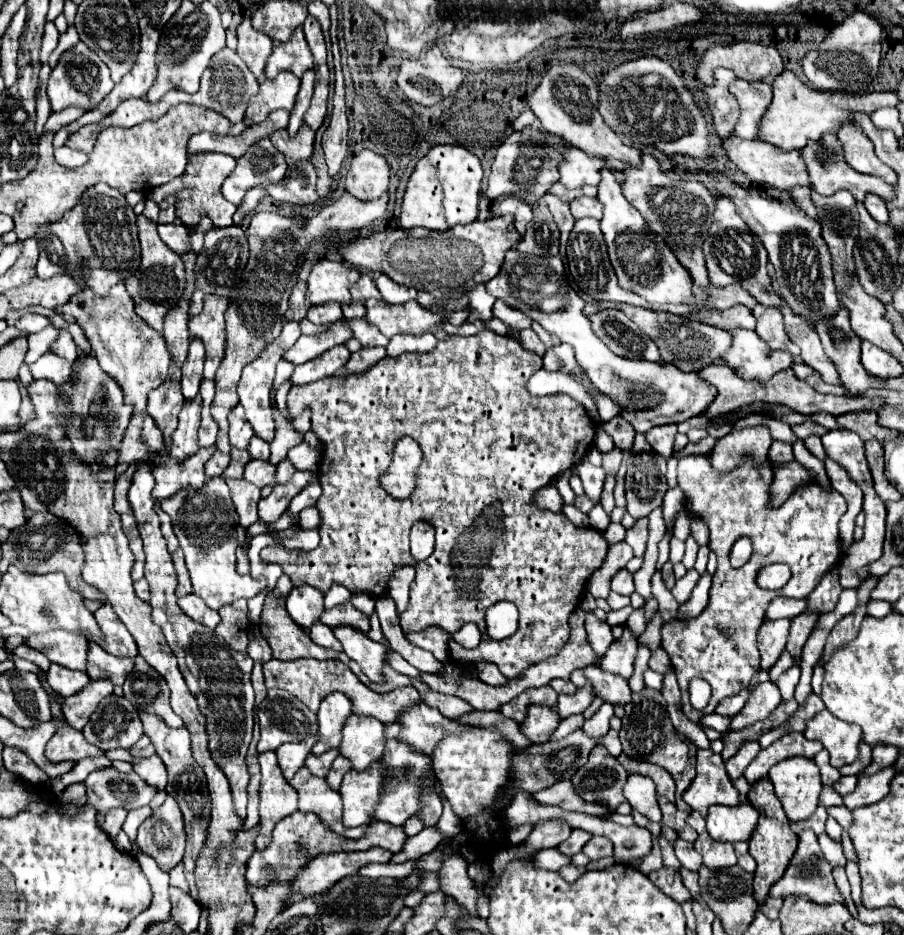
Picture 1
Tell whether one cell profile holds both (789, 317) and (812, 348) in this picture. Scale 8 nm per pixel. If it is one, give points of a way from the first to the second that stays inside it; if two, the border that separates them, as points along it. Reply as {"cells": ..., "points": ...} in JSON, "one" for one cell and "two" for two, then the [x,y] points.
{"cells":"one","points":[[798,334]]}

